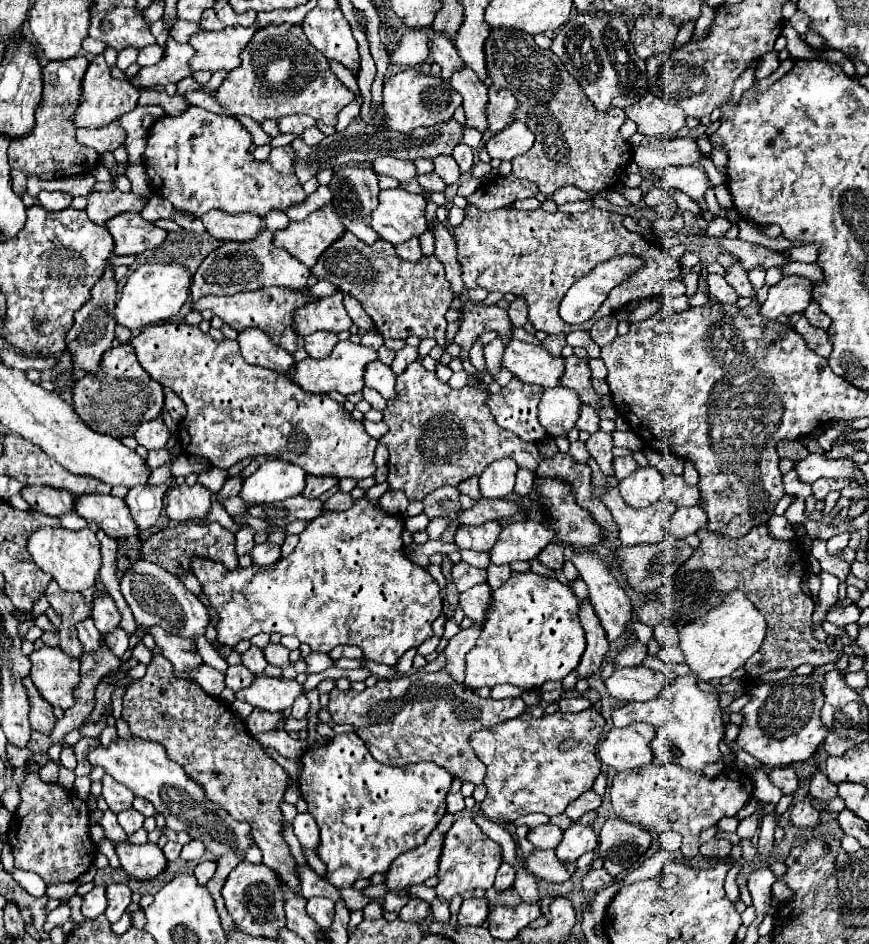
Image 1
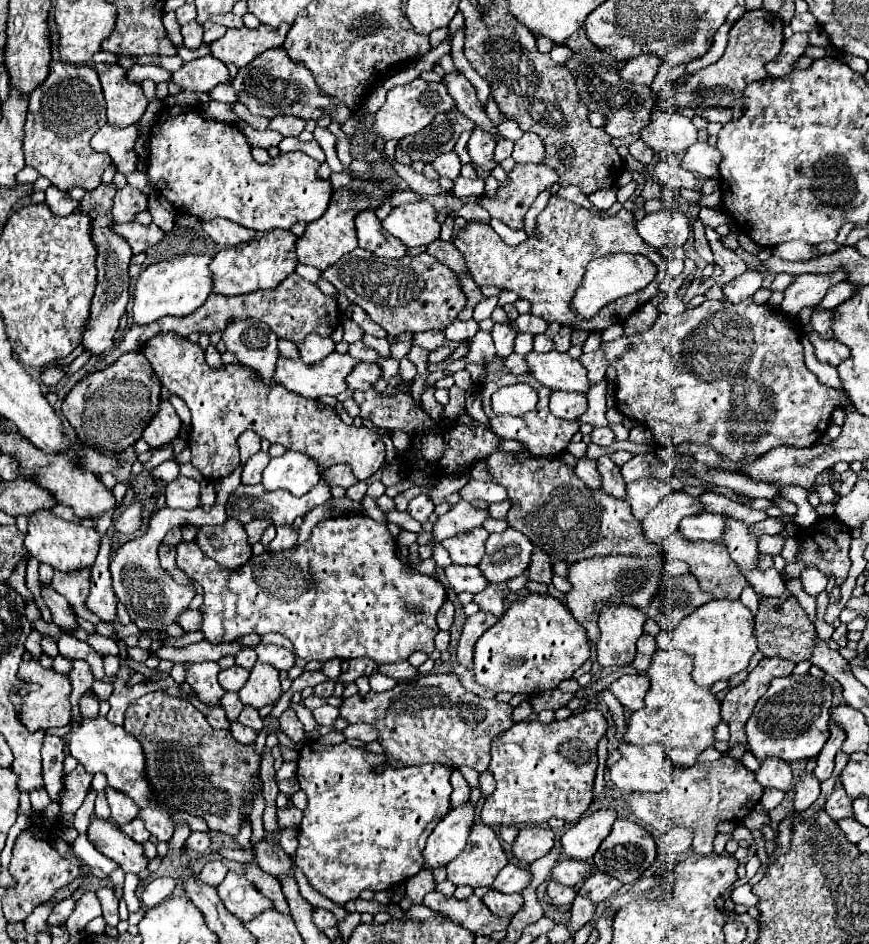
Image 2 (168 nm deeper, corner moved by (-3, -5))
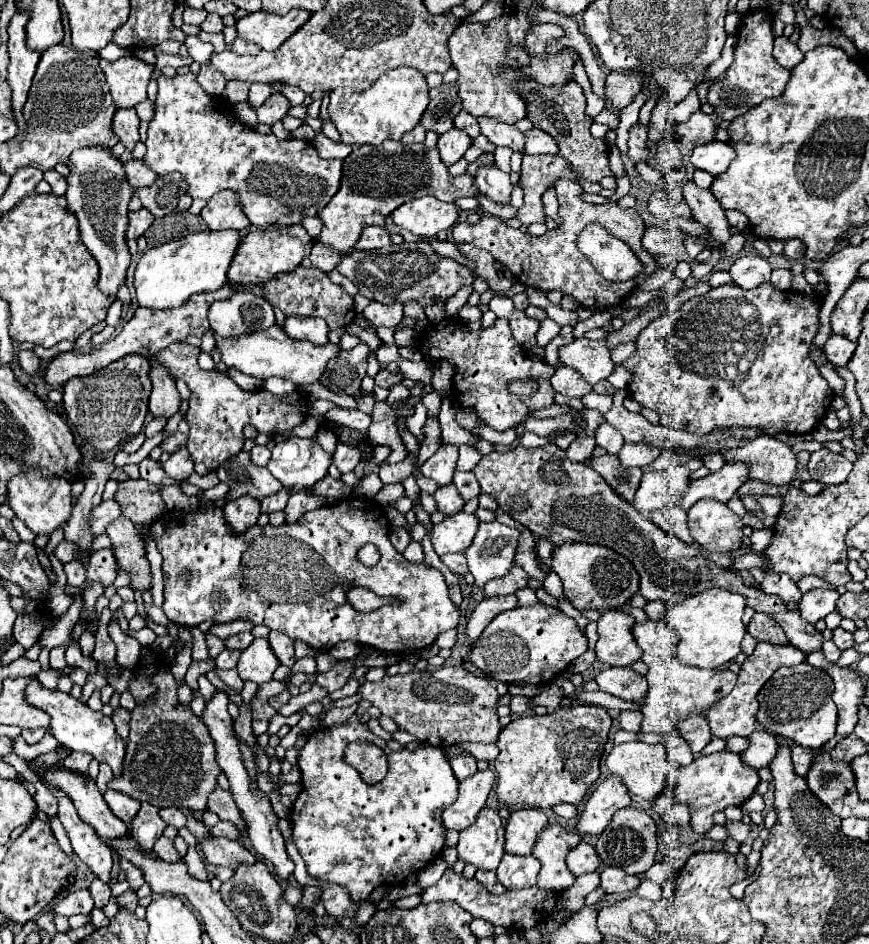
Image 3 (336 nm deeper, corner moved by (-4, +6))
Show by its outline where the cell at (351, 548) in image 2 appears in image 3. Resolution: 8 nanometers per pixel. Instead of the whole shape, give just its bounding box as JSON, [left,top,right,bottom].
[152,497,460,651]

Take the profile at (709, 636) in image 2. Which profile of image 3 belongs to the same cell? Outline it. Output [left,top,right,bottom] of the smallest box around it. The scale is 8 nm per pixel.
[668,589,746,667]

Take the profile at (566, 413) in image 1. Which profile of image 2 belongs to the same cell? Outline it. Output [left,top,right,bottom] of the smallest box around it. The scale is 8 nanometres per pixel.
[549,392,587,420]

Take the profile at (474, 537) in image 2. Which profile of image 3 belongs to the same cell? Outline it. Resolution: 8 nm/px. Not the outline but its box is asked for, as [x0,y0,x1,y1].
[432,513,478,555]

